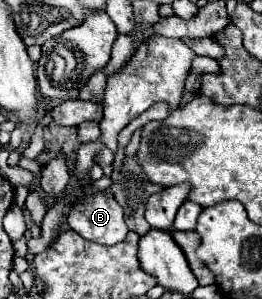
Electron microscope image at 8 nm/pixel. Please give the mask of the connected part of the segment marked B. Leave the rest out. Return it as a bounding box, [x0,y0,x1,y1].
[68,191,128,245]

